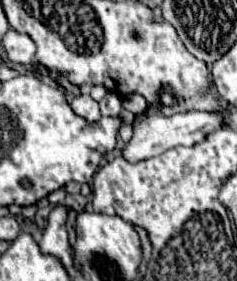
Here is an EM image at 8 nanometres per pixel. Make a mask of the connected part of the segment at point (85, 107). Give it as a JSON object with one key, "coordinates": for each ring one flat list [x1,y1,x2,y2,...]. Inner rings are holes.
{"coordinates":[[79,94,79,96,75,96,73,102,71,102,71,108,73,108,79,116,83,116,83,118,87,118,87,120,91,120,91,122,97,122,97,120,101,118,99,104,97,104,89,94]]}

